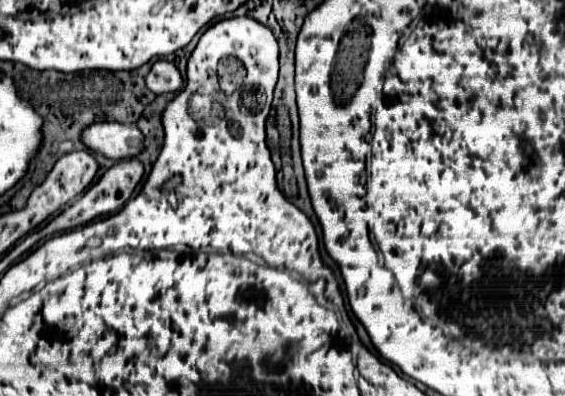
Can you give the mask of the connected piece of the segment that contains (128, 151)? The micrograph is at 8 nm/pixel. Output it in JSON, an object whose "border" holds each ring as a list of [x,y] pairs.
{"border":[[[97,123],[83,131],[83,143],[109,159],[135,157],[145,149],[145,137],[135,125]]]}

